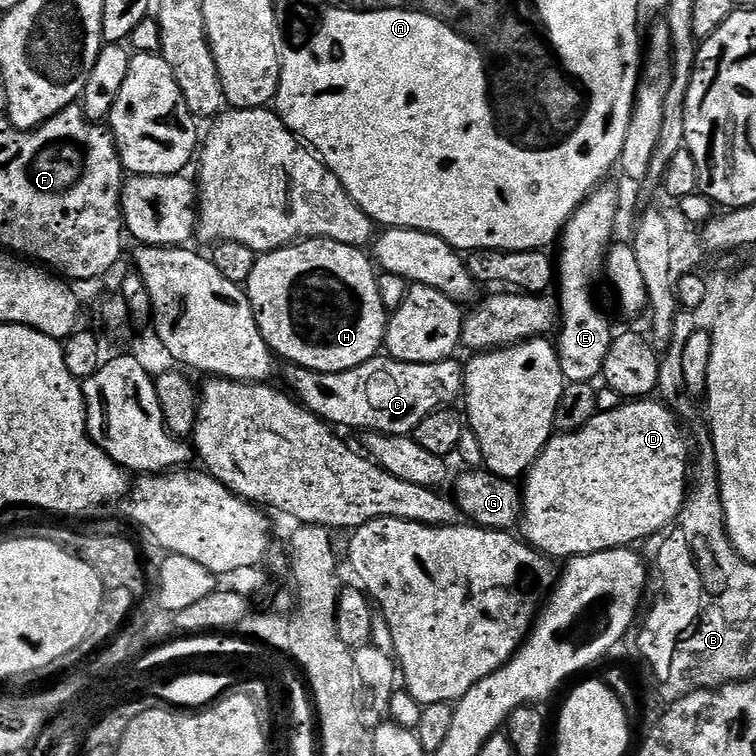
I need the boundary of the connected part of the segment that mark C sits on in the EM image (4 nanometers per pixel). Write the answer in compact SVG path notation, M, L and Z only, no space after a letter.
M377 354L372 360L362 362L362 366L341 372L319 372L289 363L283 367L287 391L325 424L337 429L361 428L364 434L381 432L391 436L412 436L430 414L455 405L455 400L457 403L461 399L465 365L458 361L453 358L415 364Z

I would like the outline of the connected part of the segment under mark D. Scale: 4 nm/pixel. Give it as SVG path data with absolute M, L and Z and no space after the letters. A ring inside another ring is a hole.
M632 398L621 402L609 412L597 412L596 416L575 432L553 435L542 454L528 469L522 480L522 536L533 548L543 552L549 558L564 556L589 556L599 552L608 552L612 548L636 546L639 540L652 536L655 532L663 533L684 510L684 501L690 491L690 456L688 460L688 440L680 429L681 421L669 405L656 398Z

